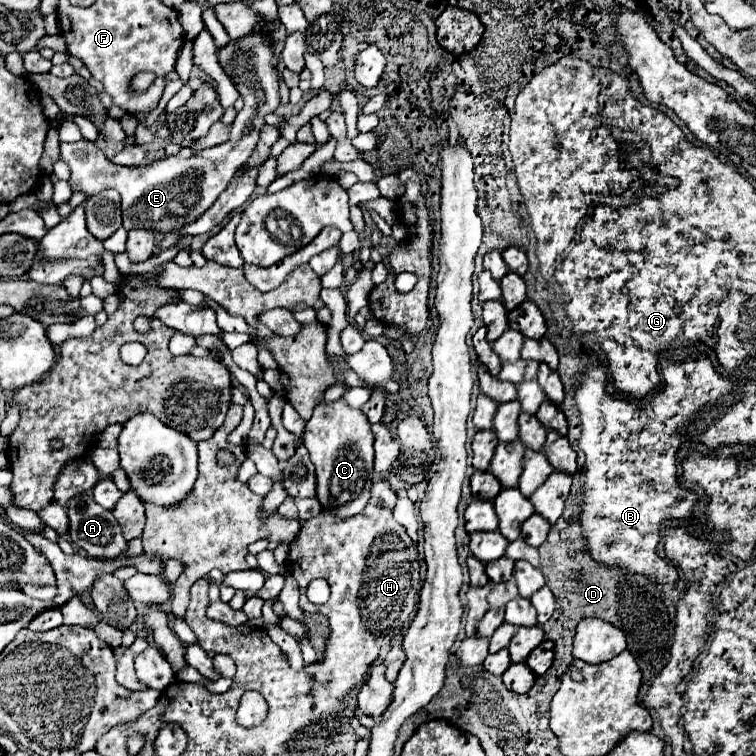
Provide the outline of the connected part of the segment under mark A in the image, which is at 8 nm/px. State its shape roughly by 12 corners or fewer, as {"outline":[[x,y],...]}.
{"outline":[[89,495],[67,503],[69,539],[91,557],[127,547],[113,513]]}

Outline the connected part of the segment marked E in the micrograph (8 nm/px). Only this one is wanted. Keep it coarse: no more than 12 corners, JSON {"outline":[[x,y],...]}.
{"outline":[[273,49],[217,51],[245,107],[215,149],[141,167],[61,143],[73,191],[117,189],[125,229],[171,233],[203,215],[279,105]]}

